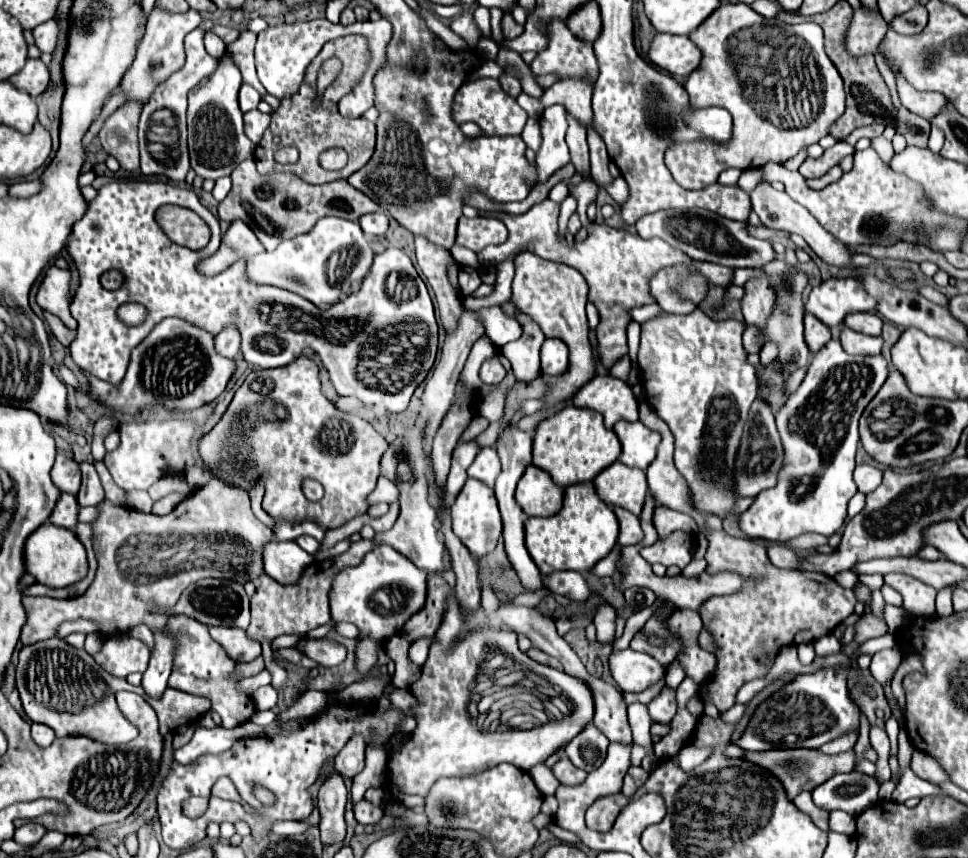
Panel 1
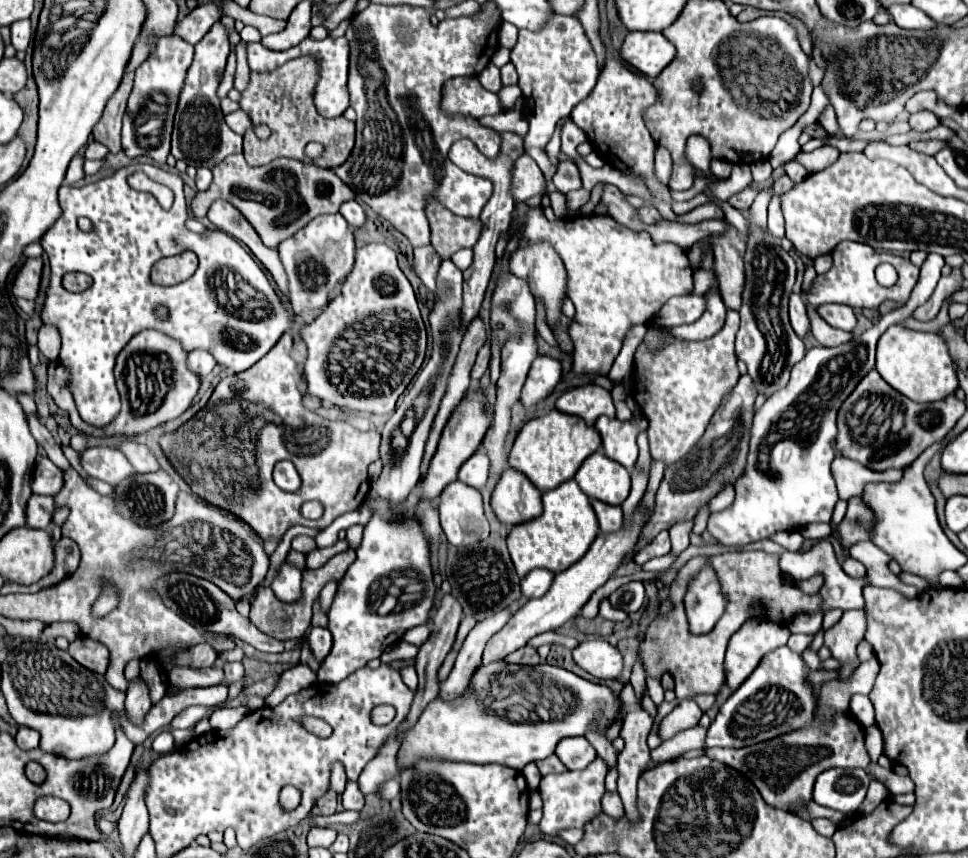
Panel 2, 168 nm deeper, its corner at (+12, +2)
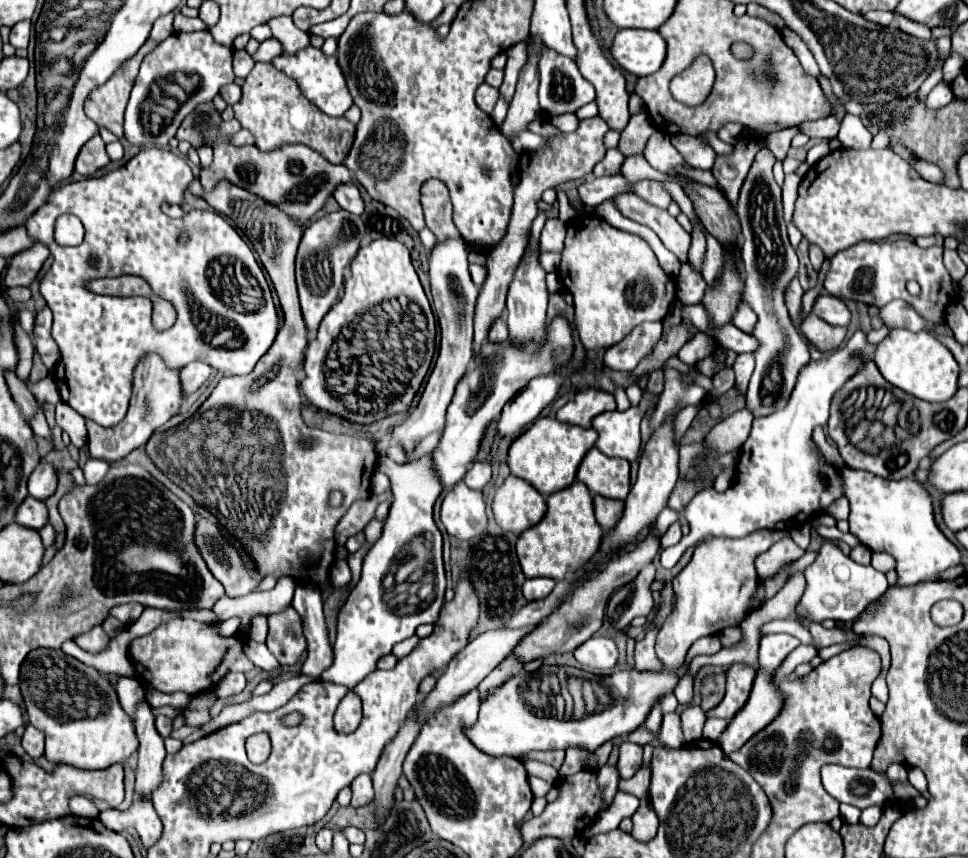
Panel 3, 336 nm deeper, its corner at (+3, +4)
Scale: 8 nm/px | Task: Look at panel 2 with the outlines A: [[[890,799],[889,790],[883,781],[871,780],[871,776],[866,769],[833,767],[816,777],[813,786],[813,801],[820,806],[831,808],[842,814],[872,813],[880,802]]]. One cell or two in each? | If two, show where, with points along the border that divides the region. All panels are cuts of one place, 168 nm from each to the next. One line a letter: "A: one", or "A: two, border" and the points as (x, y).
A: two, border (871, 780), (865, 797), (858, 808), (858, 813)

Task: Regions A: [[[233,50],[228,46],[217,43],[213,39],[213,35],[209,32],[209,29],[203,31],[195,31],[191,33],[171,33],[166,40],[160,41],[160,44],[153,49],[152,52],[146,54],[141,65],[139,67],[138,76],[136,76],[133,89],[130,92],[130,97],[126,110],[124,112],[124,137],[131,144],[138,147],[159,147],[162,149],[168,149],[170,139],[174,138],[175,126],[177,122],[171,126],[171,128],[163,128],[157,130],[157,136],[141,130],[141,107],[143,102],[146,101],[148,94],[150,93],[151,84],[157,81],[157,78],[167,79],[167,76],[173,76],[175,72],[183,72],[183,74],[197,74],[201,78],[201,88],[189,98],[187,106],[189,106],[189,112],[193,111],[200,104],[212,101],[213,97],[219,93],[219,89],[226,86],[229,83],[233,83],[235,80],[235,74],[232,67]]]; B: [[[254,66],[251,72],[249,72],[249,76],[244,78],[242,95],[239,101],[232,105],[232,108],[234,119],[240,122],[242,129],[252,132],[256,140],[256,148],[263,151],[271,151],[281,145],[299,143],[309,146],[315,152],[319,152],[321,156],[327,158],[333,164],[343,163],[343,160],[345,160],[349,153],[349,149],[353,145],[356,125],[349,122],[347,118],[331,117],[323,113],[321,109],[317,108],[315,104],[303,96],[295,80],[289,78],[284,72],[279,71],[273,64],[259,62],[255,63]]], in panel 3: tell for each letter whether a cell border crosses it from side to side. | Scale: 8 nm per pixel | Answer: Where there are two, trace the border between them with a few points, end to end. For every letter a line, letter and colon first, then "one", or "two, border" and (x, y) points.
A: one
B: one

